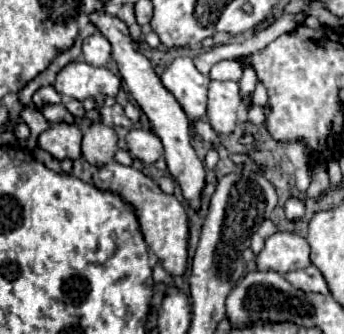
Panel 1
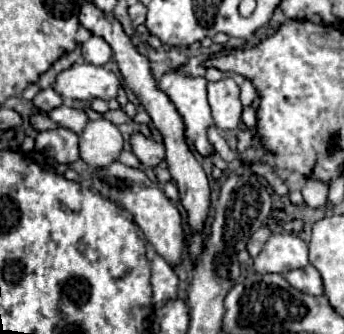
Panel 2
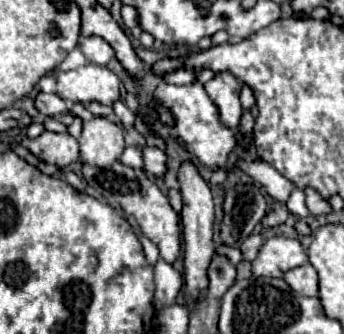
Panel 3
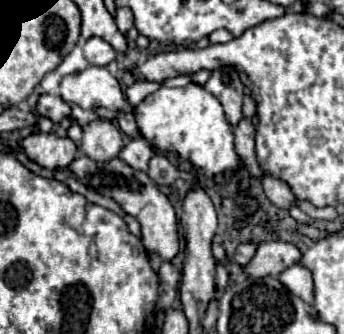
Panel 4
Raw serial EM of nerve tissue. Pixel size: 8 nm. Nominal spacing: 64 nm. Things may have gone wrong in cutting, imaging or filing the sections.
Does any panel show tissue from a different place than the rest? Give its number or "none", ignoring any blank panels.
none

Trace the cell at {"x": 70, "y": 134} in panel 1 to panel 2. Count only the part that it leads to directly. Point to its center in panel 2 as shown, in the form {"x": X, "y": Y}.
{"x": 62, "y": 146}

